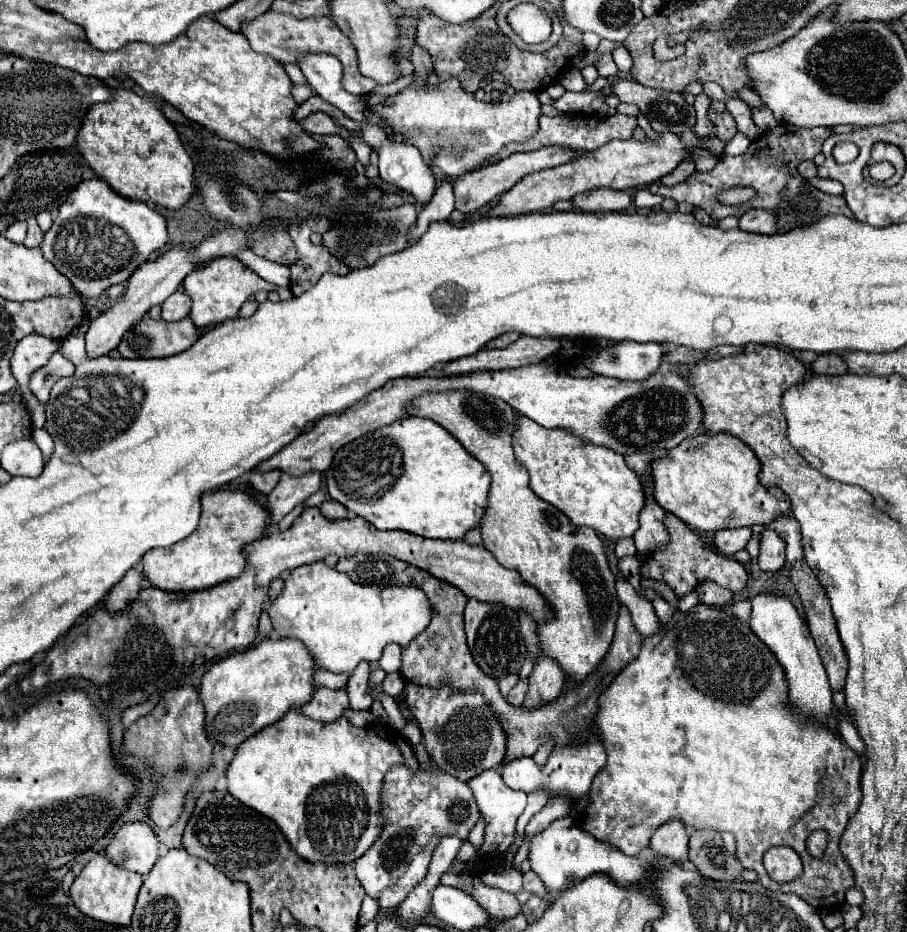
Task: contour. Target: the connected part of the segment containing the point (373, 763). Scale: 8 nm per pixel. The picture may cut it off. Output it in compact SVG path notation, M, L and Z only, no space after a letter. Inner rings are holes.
M295 708L289 710L289 714L285 714L285 718L281 718L279 722L267 726L265 730L257 732L255 736L247 738L245 742L241 742L241 746L235 748L235 758L231 760L229 768L227 768L227 780L229 780L229 794L233 798L237 798L239 802L245 802L247 806L251 806L253 810L261 812L263 816L271 818L281 830L283 834L287 836L289 844L293 846L293 850L309 860L309 862L353 862L357 860L359 856L363 856L369 846L375 842L375 838L379 836L381 832L381 820L377 816L377 810L379 810L379 790L381 790L381 782L383 782L383 774L393 766L393 764L409 764L413 766L413 770L417 768L417 758L415 758L415 752L413 748L407 744L407 740L399 734L393 734L389 732L387 728L383 726L369 726L369 728L357 728L353 726L347 718L339 718L337 722L313 722L311 718L305 718L301 716Z

